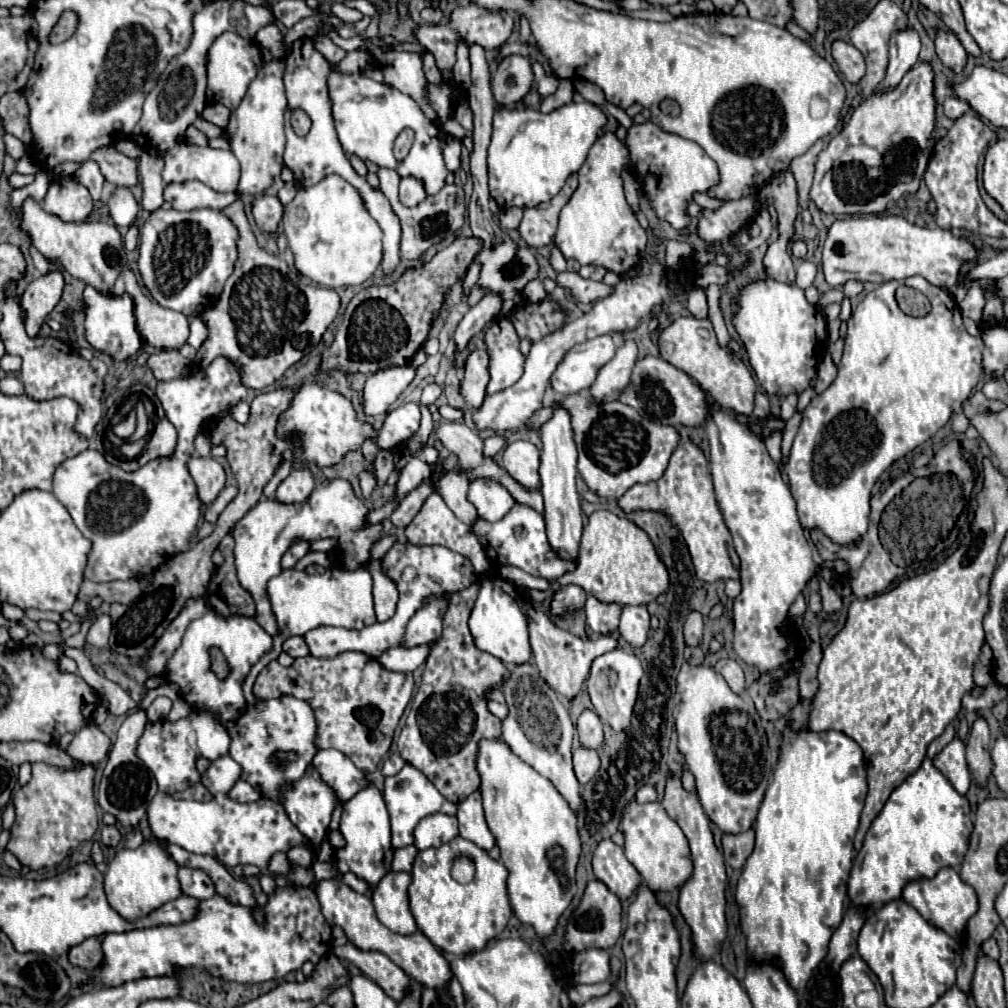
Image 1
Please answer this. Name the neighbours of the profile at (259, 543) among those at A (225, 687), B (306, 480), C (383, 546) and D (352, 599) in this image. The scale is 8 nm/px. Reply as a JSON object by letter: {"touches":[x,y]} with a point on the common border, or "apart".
{"A":{"touches":[263,628]},"B":{"touches":[294,503]},"C":{"touches":[371,548]},"D":{"touches":[271,604]}}

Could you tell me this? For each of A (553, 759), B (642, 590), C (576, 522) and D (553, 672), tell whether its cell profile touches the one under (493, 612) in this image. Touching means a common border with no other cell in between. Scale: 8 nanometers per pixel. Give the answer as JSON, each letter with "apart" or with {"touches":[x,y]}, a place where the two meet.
{"A":{"touches":[520,663]},"B":{"touches":[508,580]},"C":"apart","D":{"touches":[527,624]}}

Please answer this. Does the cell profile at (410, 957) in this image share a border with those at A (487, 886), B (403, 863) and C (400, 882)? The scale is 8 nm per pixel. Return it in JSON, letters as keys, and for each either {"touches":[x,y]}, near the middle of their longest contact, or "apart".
{"A":{"touches":[433,943]},"B":"apart","C":{"touches":[385,925]}}

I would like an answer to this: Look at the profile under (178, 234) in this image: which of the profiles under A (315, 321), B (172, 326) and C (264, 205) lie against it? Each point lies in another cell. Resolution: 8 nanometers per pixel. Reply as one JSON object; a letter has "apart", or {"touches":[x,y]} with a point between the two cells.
{"A":{"touches":[235,262]},"B":{"touches":[168,307]},"C":"apart"}

